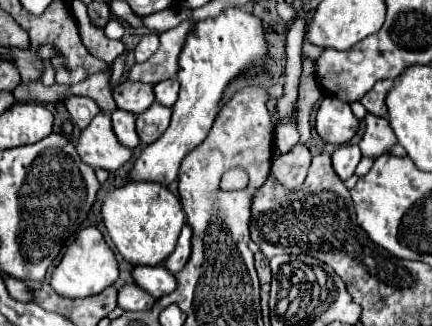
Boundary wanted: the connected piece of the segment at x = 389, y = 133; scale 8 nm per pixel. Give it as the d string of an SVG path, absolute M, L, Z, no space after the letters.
M375 114L365 116L365 134L359 142L359 148L363 152L363 156L371 156L377 158L381 154L387 152L389 146L393 146L397 140L393 136L393 130L389 126L389 122L385 118L379 118Z

